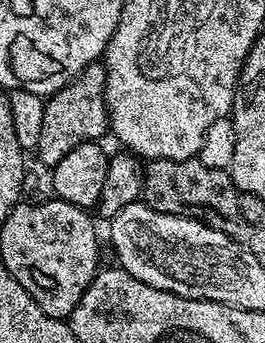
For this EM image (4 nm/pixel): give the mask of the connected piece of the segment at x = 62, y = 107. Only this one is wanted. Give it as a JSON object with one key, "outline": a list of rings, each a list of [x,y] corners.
{"outline":[[[96,62],[90,64],[78,76],[56,87],[55,91],[46,97],[40,142],[37,147],[41,163],[53,166],[61,162],[61,158],[65,158],[69,150],[82,144],[102,141],[102,136],[108,135],[107,102],[103,98],[106,85],[107,69],[102,63]]]}

